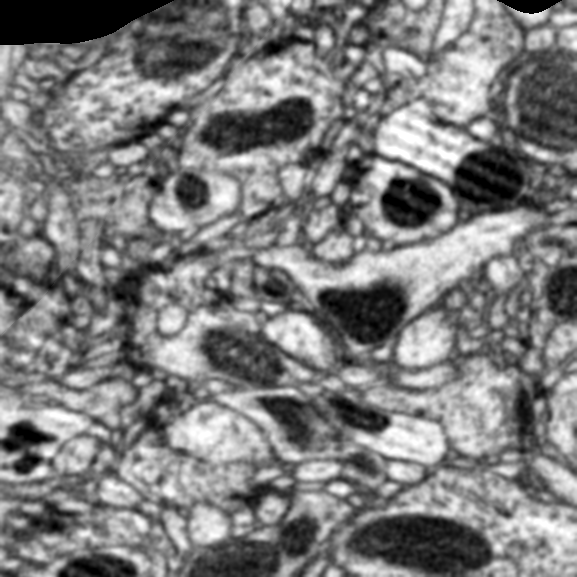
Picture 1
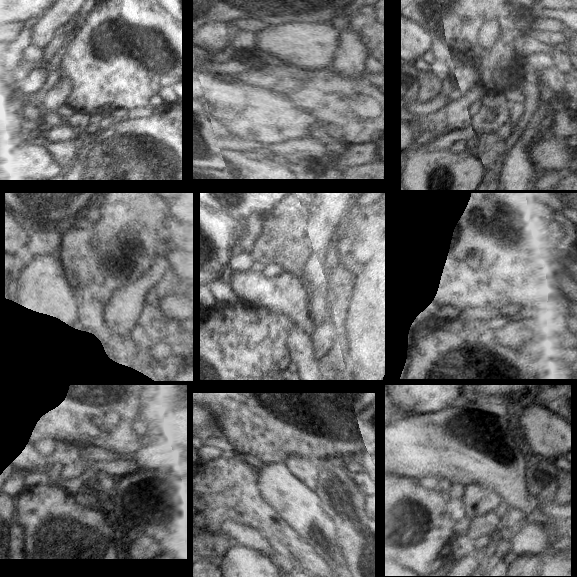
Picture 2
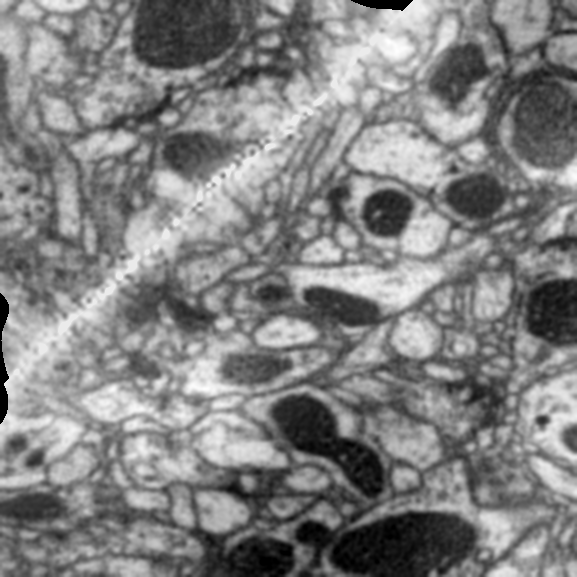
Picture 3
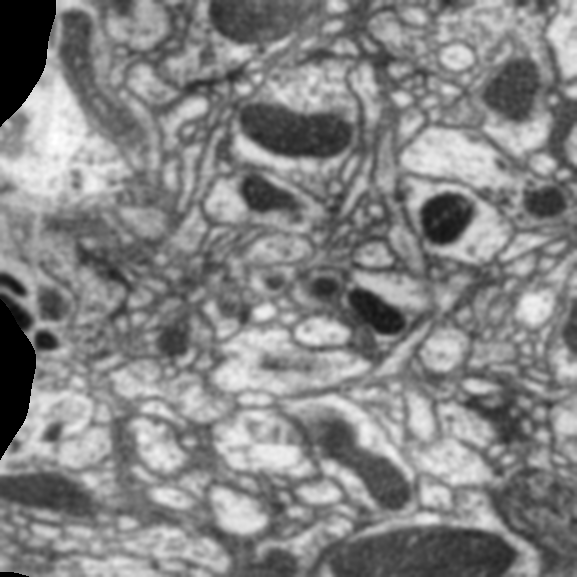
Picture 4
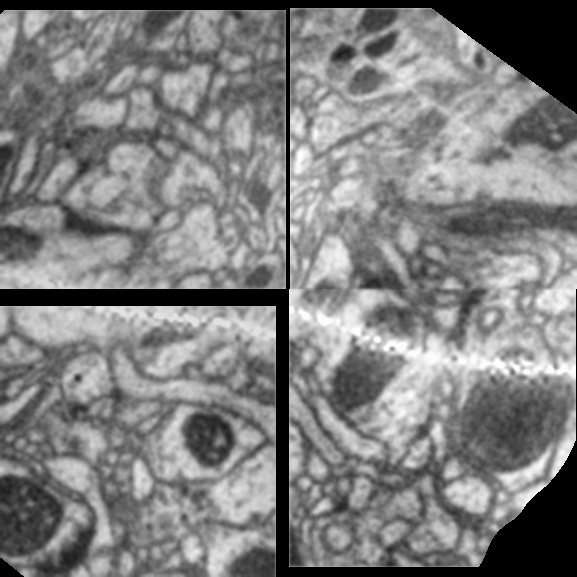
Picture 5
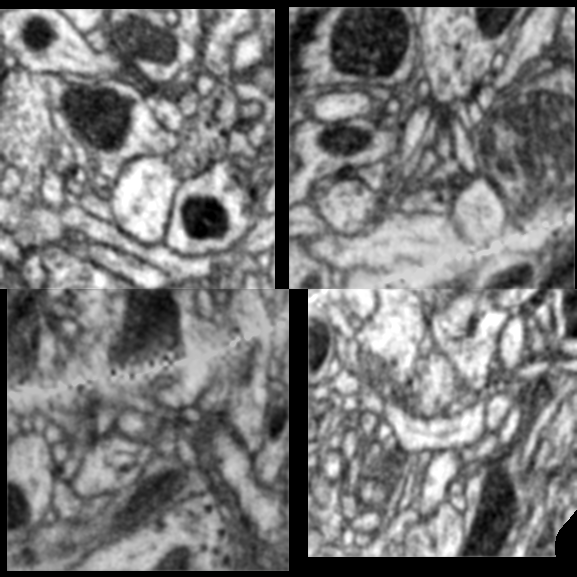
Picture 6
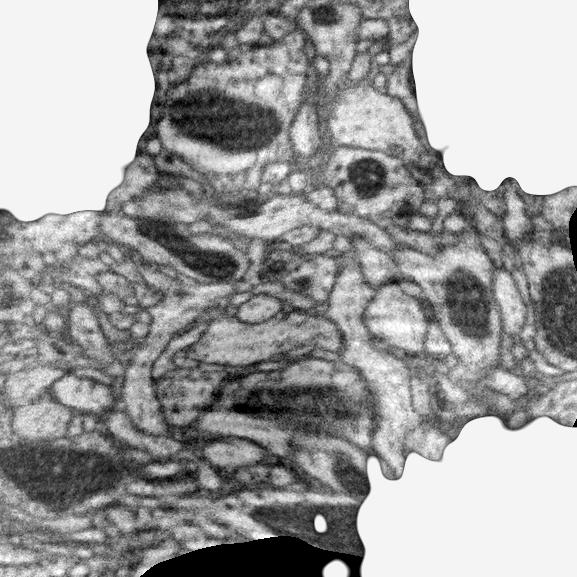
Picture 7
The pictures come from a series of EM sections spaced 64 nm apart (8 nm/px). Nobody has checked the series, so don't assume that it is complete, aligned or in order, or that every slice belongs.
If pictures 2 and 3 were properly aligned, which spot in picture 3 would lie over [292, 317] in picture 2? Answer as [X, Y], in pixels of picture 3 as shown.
[71, 133]

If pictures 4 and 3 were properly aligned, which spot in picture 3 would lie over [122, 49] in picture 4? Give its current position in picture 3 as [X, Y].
[41, 88]

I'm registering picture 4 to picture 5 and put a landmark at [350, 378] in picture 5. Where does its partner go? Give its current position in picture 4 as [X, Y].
[323, 145]

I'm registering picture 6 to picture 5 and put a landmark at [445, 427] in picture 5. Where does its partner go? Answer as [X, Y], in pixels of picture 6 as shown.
[45, 289]

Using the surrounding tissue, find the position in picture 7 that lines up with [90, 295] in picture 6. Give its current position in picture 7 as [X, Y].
[253, 66]

